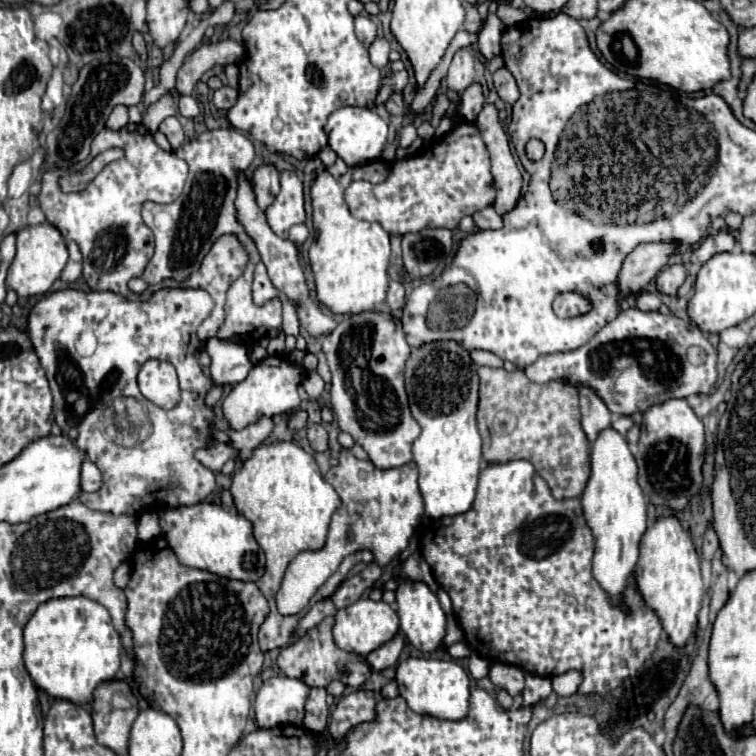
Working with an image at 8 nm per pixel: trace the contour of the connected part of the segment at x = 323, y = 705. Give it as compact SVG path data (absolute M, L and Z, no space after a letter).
M312 688L310 699L306 701L306 715L304 715L304 727L308 731L314 731L314 733L324 731L329 716L327 696L326 688Z

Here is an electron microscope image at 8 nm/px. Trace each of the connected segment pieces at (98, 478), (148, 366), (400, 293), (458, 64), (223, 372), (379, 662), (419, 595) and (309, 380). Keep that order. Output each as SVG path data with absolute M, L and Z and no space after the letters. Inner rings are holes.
M84 461L82 465L82 491L98 491L102 487L102 473L92 461Z
M150 359L138 373L138 385L142 395L162 409L172 409L180 401L176 369L168 361Z
M396 279L390 281L390 289L388 289L386 303L388 303L390 311L402 309L402 305L404 305L404 285L400 281L396 281Z
M466 49L456 51L452 65L446 75L446 87L450 91L462 93L474 81L474 59Z
M214 337L214 339L206 341L204 349L212 359L210 375L212 375L214 383L222 383L222 385L240 383L246 379L246 375L252 369L248 349L240 343Z
M398 635L392 641L388 641L382 647L378 647L376 651L372 651L370 655L366 655L366 663L374 671L384 671L388 667L394 667L398 663L402 647L404 647L404 639L402 639L402 635Z
M400 579L396 587L396 611L400 617L400 631L406 635L408 643L412 643L420 651L436 651L442 645L444 631L446 631L446 615L440 607L438 597L432 593L432 589L422 581L408 581Z
M316 371L308 373L308 377L304 379L304 389L306 389L306 393L310 395L310 399L318 399L320 393L324 391L324 381L322 381L322 377L320 377Z

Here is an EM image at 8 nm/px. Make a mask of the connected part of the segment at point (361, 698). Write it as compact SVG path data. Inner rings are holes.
M356 691L350 693L346 697L342 697L334 711L332 711L332 723L330 723L330 737L332 739L344 739L346 733L364 721L372 721L376 711L376 701L380 699L380 695L372 693L372 691Z

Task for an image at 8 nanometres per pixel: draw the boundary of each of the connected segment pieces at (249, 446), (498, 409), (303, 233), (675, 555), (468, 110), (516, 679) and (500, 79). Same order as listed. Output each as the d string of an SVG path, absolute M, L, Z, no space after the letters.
M260 417L256 423L250 423L248 427L240 429L240 431L228 431L232 445L240 451L240 459L248 459L252 455L252 451L262 445L270 433L274 429L274 421L270 417Z
M478 367L478 375L480 401L476 423L482 435L484 461L506 463L508 459L526 459L550 485L556 499L580 497L590 477L590 443L580 425L578 389L566 381L532 383L522 369L508 373L502 367Z
M294 225L292 229L290 229L290 235L288 235L288 239L290 241L294 241L294 243L298 243L298 245L302 245L304 241L306 241L306 237L308 237L308 229L306 229L306 225Z
M676 517L656 519L640 539L640 557L634 567L638 589L662 619L662 627L676 647L684 647L696 627L696 615L702 605L704 583L700 575L700 559L696 555L690 533Z
M472 83L464 93L462 93L462 103L458 109L458 117L466 123L474 123L476 115L480 113L482 105L484 105L484 93L482 93L482 85L480 83Z
M494 663L488 675L496 687L506 689L510 695L518 695L524 689L524 671L520 667L506 665L506 663Z
M498 69L496 73L494 73L494 87L496 87L496 93L500 95L500 99L502 101L506 101L506 103L516 103L516 99L518 99L518 87L516 87L516 81L514 81L514 77L512 77L512 73L508 71L508 69Z

